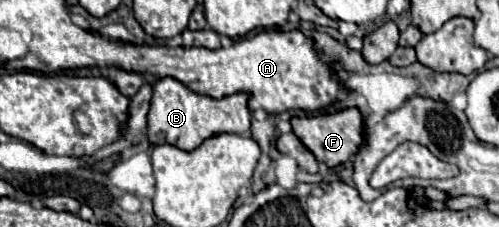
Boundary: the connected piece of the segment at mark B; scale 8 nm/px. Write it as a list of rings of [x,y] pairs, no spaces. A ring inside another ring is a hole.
[[[173,77],[159,79],[153,87],[151,111],[147,115],[149,123],[149,141],[153,145],[171,143],[183,151],[193,151],[207,137],[219,133],[237,133],[243,137],[251,135],[251,109],[249,109],[249,93],[233,93],[221,99],[213,99],[209,95],[201,95],[191,91],[187,85]]]

